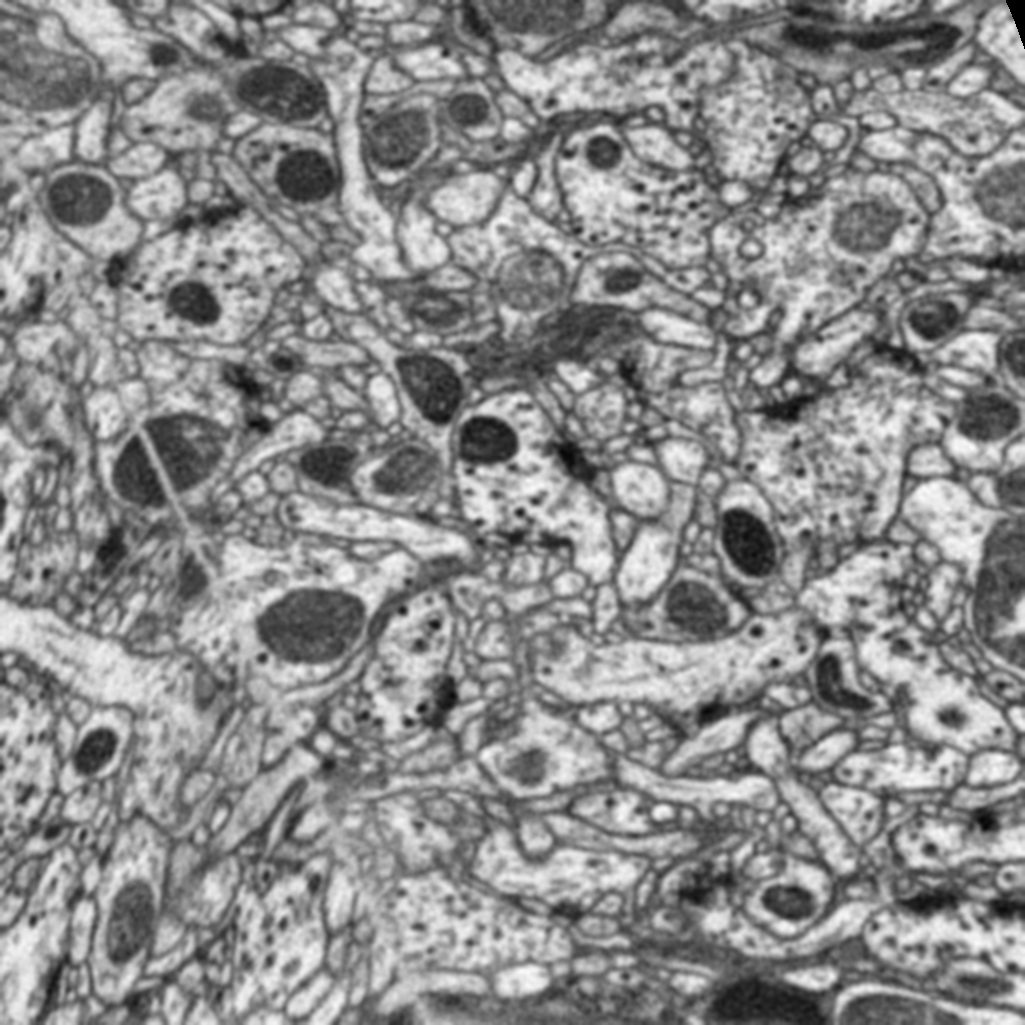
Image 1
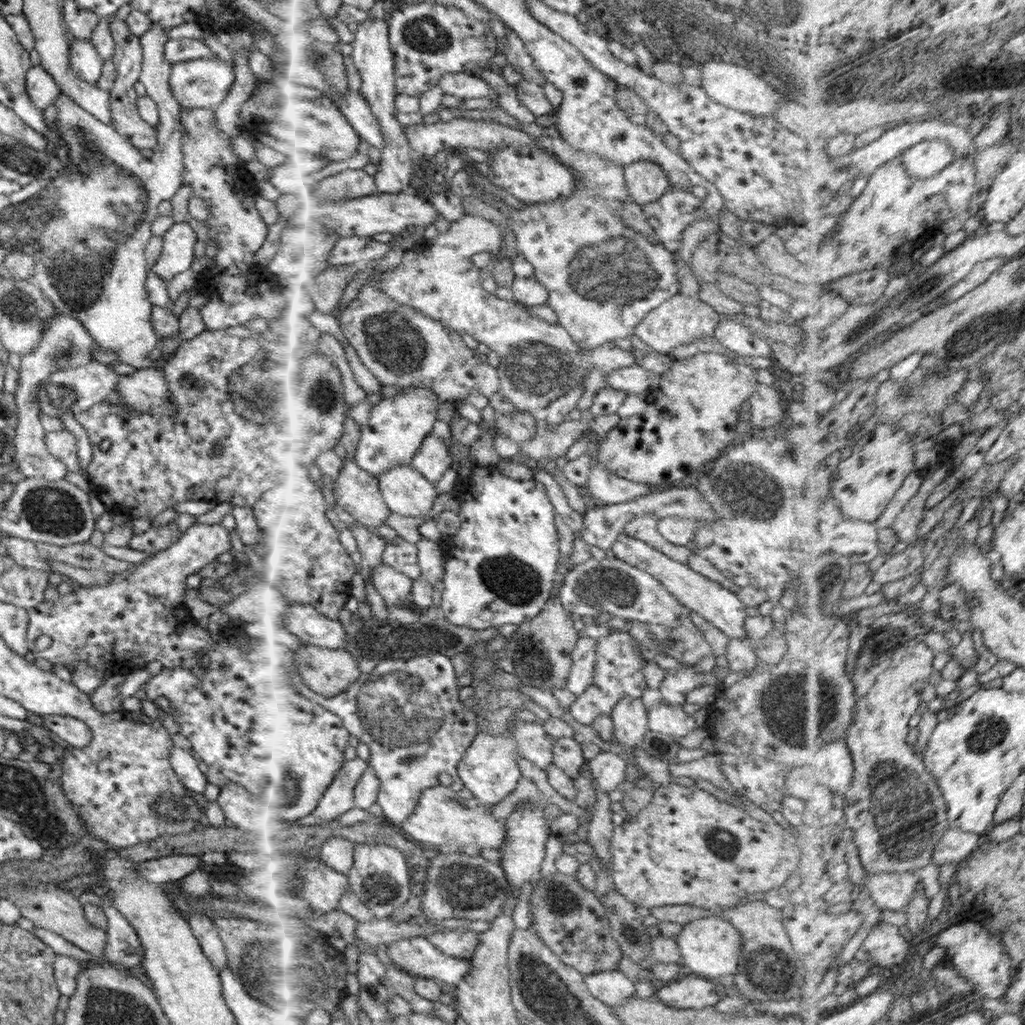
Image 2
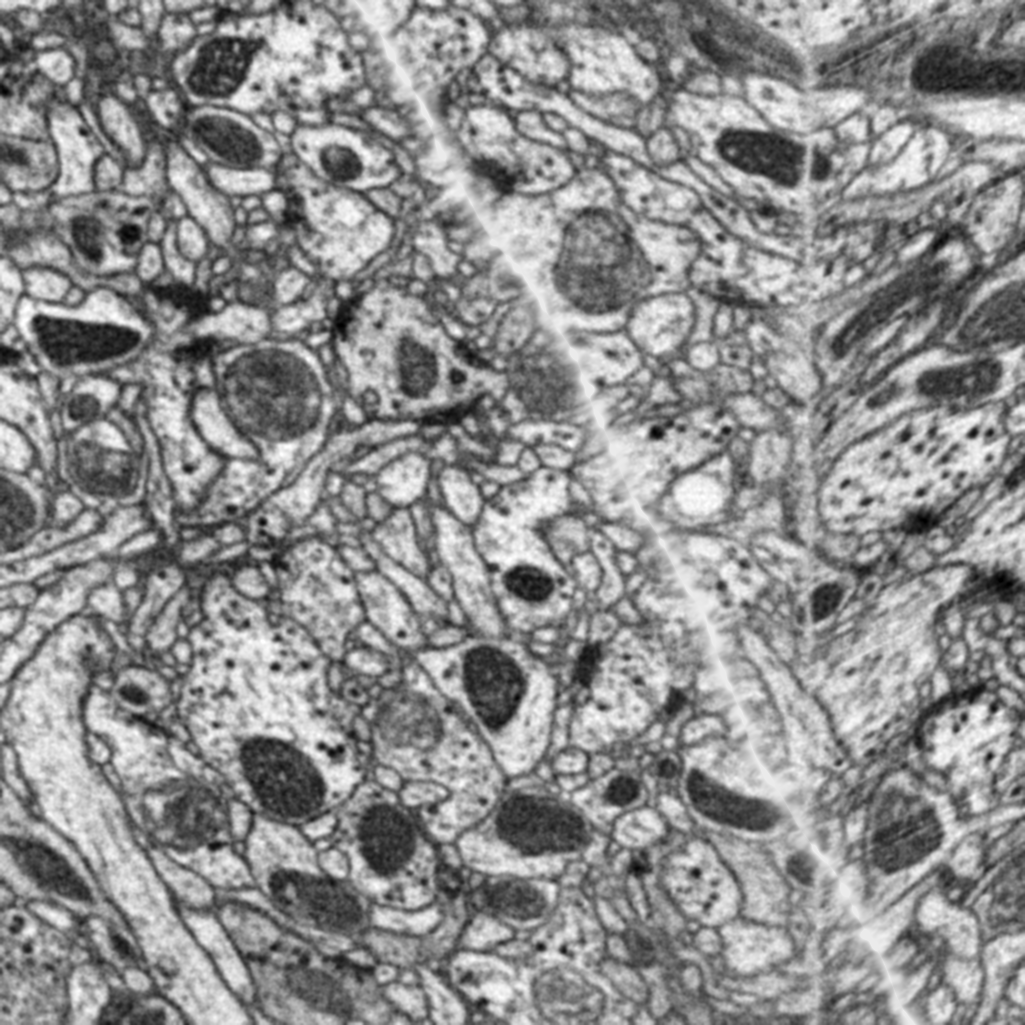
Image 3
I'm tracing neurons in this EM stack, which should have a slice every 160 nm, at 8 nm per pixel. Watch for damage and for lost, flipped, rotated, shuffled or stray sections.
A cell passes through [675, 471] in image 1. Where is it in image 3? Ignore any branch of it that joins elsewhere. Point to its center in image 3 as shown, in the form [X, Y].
[397, 535]

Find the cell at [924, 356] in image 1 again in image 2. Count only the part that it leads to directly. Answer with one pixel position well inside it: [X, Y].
[64, 343]

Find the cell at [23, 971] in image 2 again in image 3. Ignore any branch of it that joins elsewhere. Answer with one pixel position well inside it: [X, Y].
[25, 1005]

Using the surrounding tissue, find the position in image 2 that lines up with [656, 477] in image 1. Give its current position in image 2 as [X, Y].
[368, 477]

